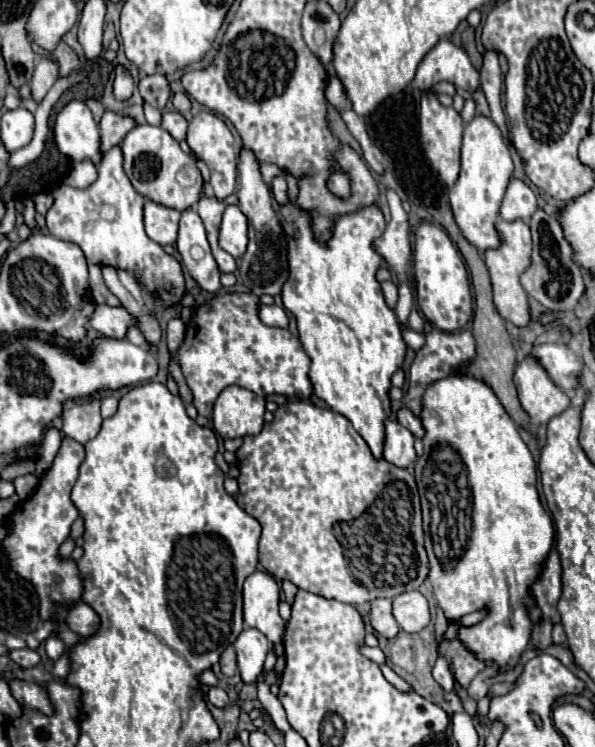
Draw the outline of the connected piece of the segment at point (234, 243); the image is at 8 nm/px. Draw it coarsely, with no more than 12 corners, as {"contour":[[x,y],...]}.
{"contour":[[236,205],[222,215],[218,243],[234,259],[246,251],[246,217]]}

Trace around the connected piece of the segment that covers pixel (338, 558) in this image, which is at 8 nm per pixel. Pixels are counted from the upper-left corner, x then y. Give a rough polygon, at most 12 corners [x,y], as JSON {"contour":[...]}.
{"contour":[[288,401],[236,451],[276,579],[418,589],[414,475]]}

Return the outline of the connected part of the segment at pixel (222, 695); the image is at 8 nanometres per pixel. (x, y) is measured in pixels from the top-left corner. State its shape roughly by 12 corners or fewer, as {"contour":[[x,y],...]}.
{"contour":[[220,687],[208,689],[208,701],[216,707],[228,705],[228,695]]}

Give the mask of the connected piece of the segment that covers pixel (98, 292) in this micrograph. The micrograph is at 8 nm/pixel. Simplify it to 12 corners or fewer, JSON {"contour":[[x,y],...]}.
{"contour":[[90,269],[92,295],[102,305],[120,307],[120,301],[108,291],[102,271]]}

